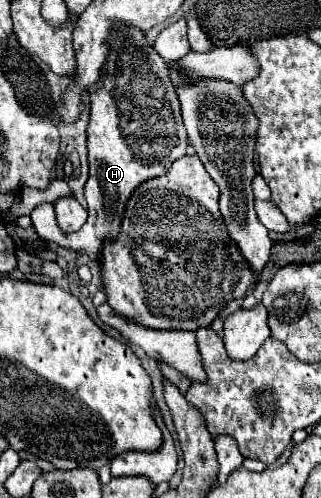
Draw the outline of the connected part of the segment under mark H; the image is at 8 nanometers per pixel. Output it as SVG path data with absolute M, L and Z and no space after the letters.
M138 29L130 31L130 39L112 43L116 47L102 69L102 79L88 91L92 103L87 128L90 177L84 191L88 211L86 227L76 233L64 233L56 223L52 203L38 205L30 215L40 239L88 255L94 261L100 261L104 243L118 237L126 203L136 187L146 183L146 179L164 175L176 159L186 155L188 147L180 103L168 77L168 65L154 47L144 41Z

